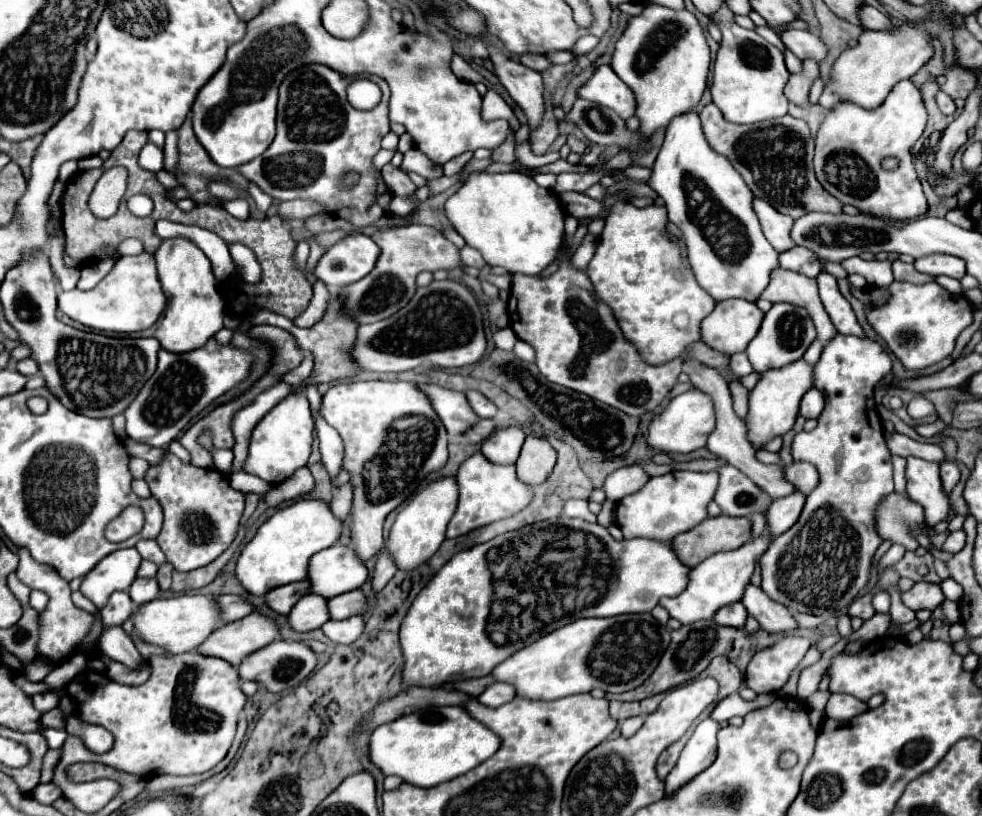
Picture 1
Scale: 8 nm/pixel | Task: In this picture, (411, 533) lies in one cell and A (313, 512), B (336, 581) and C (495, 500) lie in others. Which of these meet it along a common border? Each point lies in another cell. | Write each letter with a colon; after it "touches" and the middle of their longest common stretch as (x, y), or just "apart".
A: apart
B: apart
C: touches (456, 506)

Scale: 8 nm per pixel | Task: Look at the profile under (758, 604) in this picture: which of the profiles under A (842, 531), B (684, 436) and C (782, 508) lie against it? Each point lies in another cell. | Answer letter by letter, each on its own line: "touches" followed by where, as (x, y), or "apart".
A: touches (775, 600)
B: apart
C: apart

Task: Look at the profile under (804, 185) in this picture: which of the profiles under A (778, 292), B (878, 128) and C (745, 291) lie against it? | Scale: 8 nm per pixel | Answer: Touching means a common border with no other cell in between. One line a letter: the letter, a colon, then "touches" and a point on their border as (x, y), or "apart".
A: apart
B: touches (818, 180)
C: touches (725, 157)

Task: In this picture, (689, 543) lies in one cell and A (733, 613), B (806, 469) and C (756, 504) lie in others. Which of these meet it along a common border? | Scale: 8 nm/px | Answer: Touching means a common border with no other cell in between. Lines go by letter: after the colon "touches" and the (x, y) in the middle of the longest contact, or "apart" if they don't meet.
A: apart
B: apart
C: touches (735, 516)

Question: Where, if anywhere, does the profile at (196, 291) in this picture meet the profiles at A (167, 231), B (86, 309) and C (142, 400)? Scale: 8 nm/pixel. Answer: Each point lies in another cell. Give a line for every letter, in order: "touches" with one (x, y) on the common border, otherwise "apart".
A: touches (176, 237)
B: touches (161, 290)
C: touches (185, 352)

